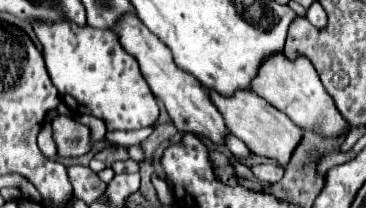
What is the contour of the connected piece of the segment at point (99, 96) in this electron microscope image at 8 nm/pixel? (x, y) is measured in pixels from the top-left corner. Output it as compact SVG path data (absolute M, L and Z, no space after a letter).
M32 20L34 32L42 42L42 54L46 60L48 74L54 86L60 92L60 98L72 112L84 112L98 116L106 122L108 130L140 130L146 126L154 126L158 120L158 104L156 96L148 88L148 82L140 74L138 62L132 60L128 52L120 46L116 34L112 30L96 30L90 26L76 26L70 20L58 20L52 24L44 24L42 20Z

